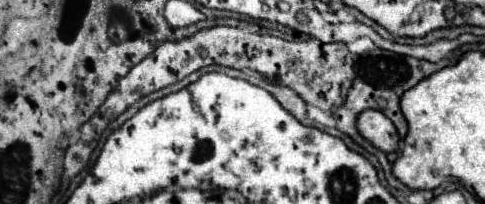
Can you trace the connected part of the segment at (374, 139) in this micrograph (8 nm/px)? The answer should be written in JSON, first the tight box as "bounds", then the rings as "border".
{"bounds":[356,109,400,153],"border":[[[366,109],[356,119],[356,127],[358,127],[360,135],[366,141],[370,141],[374,147],[378,147],[386,153],[396,151],[400,137],[396,133],[396,127],[392,125],[392,121],[384,113],[380,113],[376,109]]]}

